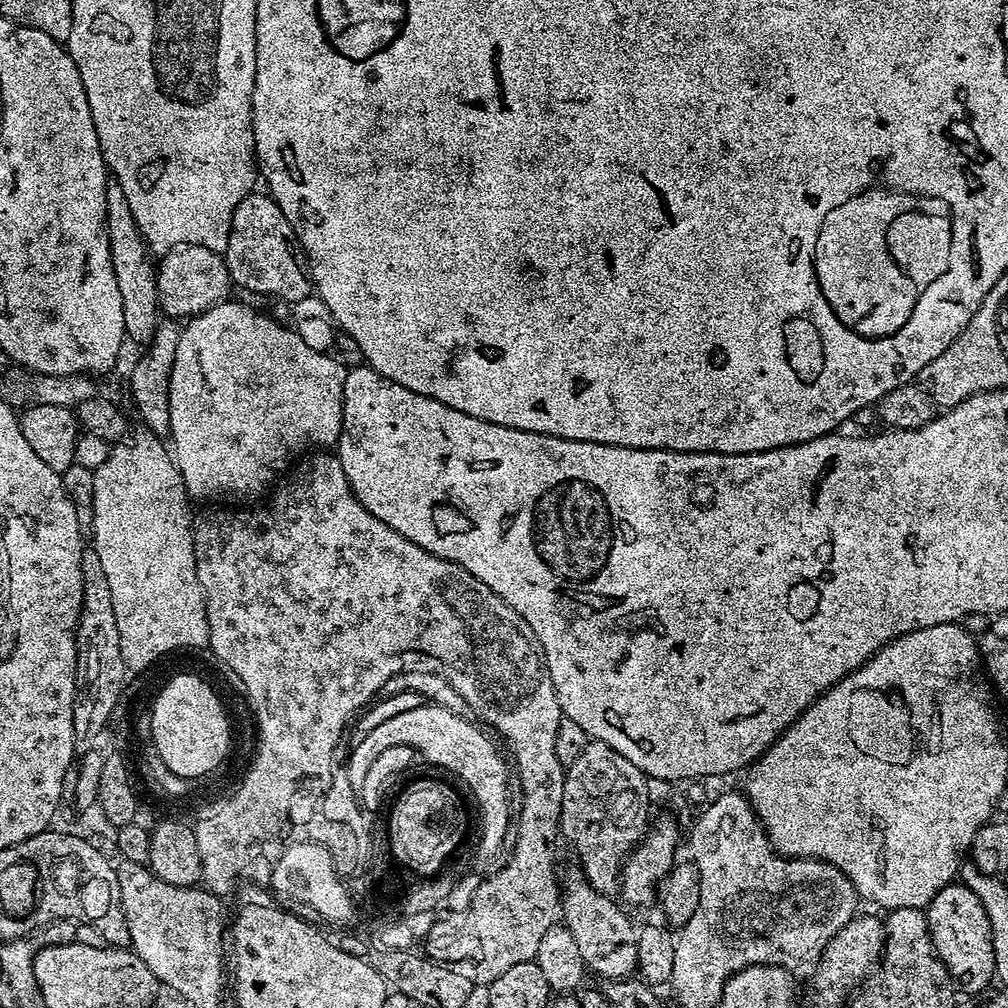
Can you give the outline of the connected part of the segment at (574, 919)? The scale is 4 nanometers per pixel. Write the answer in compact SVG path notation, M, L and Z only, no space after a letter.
M573 870L565 880L563 877L560 893L562 924L574 936L585 969L589 973L597 972L605 981L631 977L636 972L638 962L637 925L632 925L631 918L623 912L625 909L612 899L609 893L594 890L579 870Z

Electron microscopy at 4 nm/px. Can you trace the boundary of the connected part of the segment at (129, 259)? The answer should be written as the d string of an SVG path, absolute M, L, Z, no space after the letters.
M115 182L109 183L106 192L107 242L110 248L111 265L122 295L123 326L127 339L141 347L148 347L154 336L155 326L160 319L159 300L156 292L155 267L149 260L147 244L141 238L137 223L127 205L122 188Z

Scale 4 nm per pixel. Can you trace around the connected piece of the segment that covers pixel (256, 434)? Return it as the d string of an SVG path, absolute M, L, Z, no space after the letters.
M229 298L191 317L181 327L181 338L178 340L178 350L174 356L173 370L169 378L169 430L170 444L178 457L180 473L189 497L196 499L197 496L200 500L222 502L224 501L222 499L228 500L232 496L256 496L262 493L264 488L271 489L281 479L280 472L287 473L290 465L297 458L313 450L331 449L340 439L344 417L344 383L348 368L340 365L332 354L312 350L306 346L299 334L293 331L287 323L284 324L271 320L264 312L255 312L248 304L239 304L235 298Z

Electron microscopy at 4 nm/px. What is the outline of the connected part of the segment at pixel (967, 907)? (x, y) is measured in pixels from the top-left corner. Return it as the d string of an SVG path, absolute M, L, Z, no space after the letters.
M953 882L934 894L926 915L934 950L952 975L953 985L964 994L983 993L991 985L988 983L993 982L996 968L990 918L982 899L961 882Z

